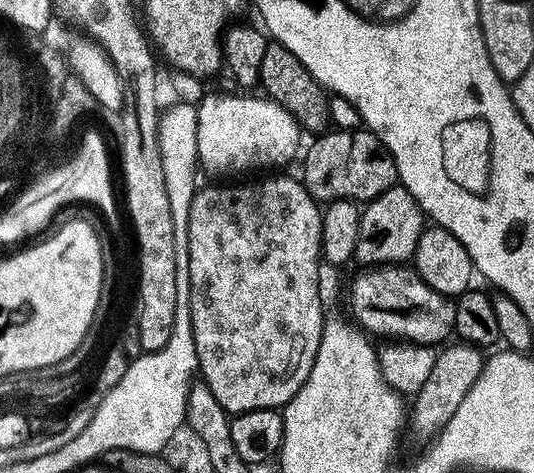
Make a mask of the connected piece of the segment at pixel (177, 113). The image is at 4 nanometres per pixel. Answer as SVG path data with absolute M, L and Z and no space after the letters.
M176 102L161 113L159 122L159 158L162 160L162 174L166 179L166 196L169 197L170 212L173 217L174 227L174 254L175 254L175 280L177 281L177 295L184 286L190 286L190 250L189 250L189 216L190 204L198 189L196 172L198 173L199 161L197 150L197 107L193 103Z

